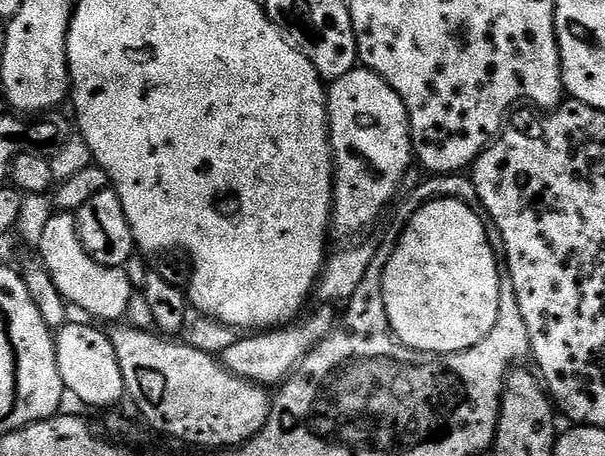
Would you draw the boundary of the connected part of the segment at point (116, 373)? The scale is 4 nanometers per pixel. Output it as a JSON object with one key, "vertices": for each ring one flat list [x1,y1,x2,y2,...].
{"vertices":[[70,320,57,331,54,347,60,380,63,387,69,393,71,390,86,406,114,406,121,398,127,397,124,372,120,372,120,360,116,360,116,348,112,348,109,333,89,321,86,322]]}

